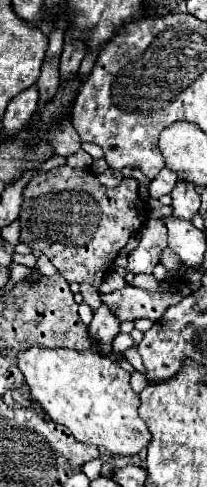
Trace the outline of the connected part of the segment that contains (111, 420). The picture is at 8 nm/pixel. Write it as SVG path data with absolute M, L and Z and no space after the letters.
M31 347L17 357L17 365L31 387L33 399L41 403L45 413L55 421L65 425L73 437L81 443L105 447L117 457L133 457L139 455L147 443L151 441L151 431L147 423L139 417L139 395L129 385L129 373L121 369L111 357L99 355L95 351L73 351L73 349L45 349L45 347Z

